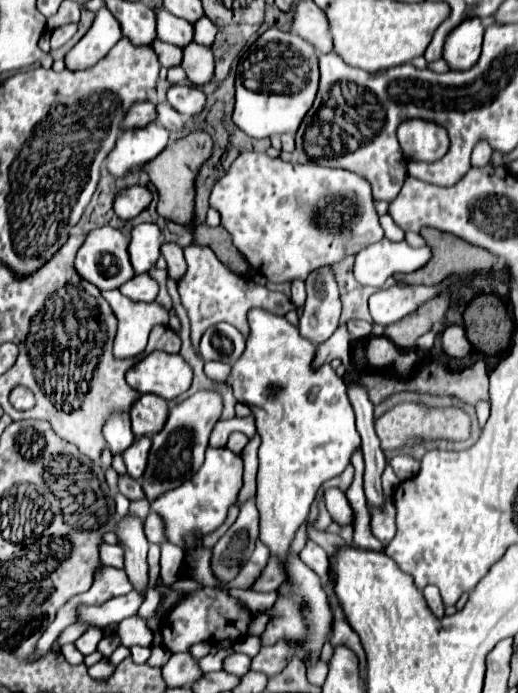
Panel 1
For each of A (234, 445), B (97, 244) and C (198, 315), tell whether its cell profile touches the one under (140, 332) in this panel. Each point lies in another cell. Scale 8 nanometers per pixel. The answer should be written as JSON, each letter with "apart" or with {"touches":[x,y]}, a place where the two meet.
{"A":"apart","B":{"touches":[110,289]},"C":"apart"}

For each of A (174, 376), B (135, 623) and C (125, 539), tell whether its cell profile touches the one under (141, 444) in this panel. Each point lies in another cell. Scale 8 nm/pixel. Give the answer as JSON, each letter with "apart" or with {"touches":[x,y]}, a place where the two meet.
{"A":"apart","B":"apart","C":"apart"}

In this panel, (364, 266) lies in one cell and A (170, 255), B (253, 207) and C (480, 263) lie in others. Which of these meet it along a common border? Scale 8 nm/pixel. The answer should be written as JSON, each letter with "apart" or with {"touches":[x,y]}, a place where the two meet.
{"A":"apart","B":{"touches":[368,245]},"C":{"touches":[421,267]}}

